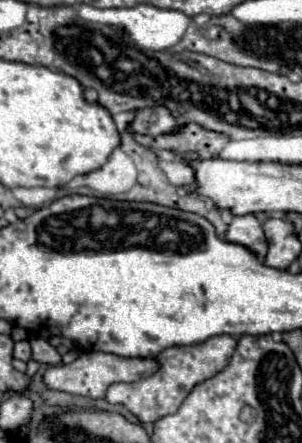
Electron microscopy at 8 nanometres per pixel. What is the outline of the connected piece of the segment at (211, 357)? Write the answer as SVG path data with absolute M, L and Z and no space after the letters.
M219 335L201 345L165 349L155 357L155 361L159 363L157 373L153 373L147 379L135 381L135 383L115 383L107 389L105 399L109 403L125 405L129 409L129 413L133 413L141 423L155 423L157 419L161 419L169 413L177 413L183 399L191 393L191 389L197 383L203 383L205 379L223 371L231 359L235 347L237 347L237 341L231 335Z

